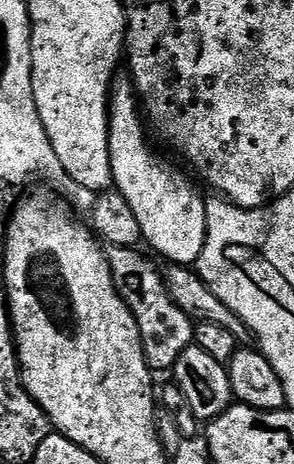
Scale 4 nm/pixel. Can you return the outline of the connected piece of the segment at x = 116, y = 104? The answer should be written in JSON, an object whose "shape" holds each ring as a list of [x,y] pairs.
{"shape":[[[117,77],[111,83],[108,99],[108,151],[112,185],[122,196],[126,196],[126,204],[134,208],[134,216],[138,216],[138,224],[142,228],[143,241],[149,242],[165,258],[165,263],[195,267],[206,244],[208,225],[205,199],[200,199],[199,192],[192,187],[191,177],[188,179],[182,171],[163,162],[148,147],[136,91],[131,77],[123,77]]]}

